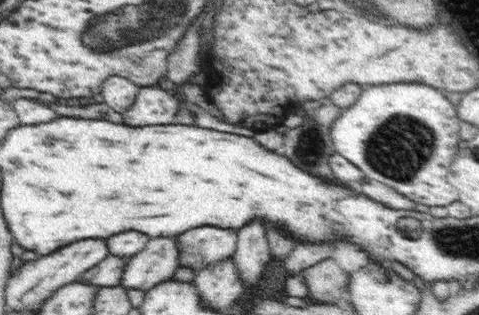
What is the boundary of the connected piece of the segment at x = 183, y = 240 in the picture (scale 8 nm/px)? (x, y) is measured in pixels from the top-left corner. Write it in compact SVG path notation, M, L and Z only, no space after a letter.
M199 227L177 237L180 267L197 272L207 265L215 265L234 257L237 233L219 227Z

